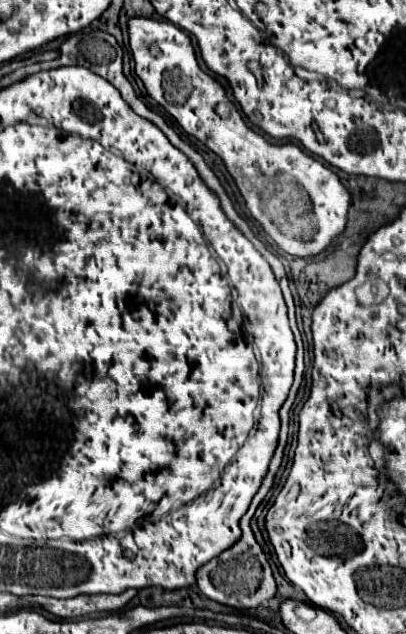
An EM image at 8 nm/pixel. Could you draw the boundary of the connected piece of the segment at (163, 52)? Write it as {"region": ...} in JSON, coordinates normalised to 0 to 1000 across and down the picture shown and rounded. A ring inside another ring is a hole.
{"region":[[[330,25],[310,38],[335,117],[355,129],[365,148],[424,180],[468,215],[488,218],[547,249],[606,319],[606,328],[645,363],[714,404],[768,407],[793,401],[828,372],[847,366],[857,350],[862,303],[847,297],[833,274],[754,243],[729,226],[660,224],[648,213],[616,205],[581,167],[562,158],[552,136],[527,120],[493,110],[473,66],[438,41],[355,25]],[[537,167],[557,170],[552,183],[537,180]],[[739,344],[754,344],[754,353]],[[724,360],[739,366],[724,366]]]}

